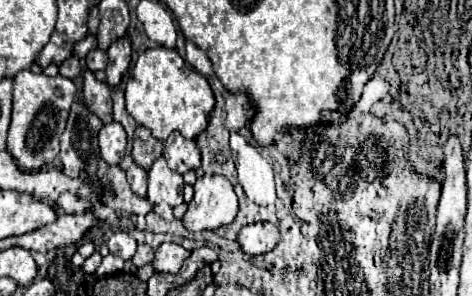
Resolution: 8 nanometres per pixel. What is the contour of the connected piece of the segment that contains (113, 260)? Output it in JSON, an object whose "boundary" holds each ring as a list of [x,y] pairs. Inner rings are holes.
{"boundary":[[[109,254],[109,256],[105,256],[103,258],[103,262],[99,264],[99,268],[97,268],[97,276],[99,278],[107,278],[107,276],[113,276],[113,274],[117,274],[117,272],[121,272],[123,270],[123,260],[119,258],[119,256],[113,256],[113,254]]]}

